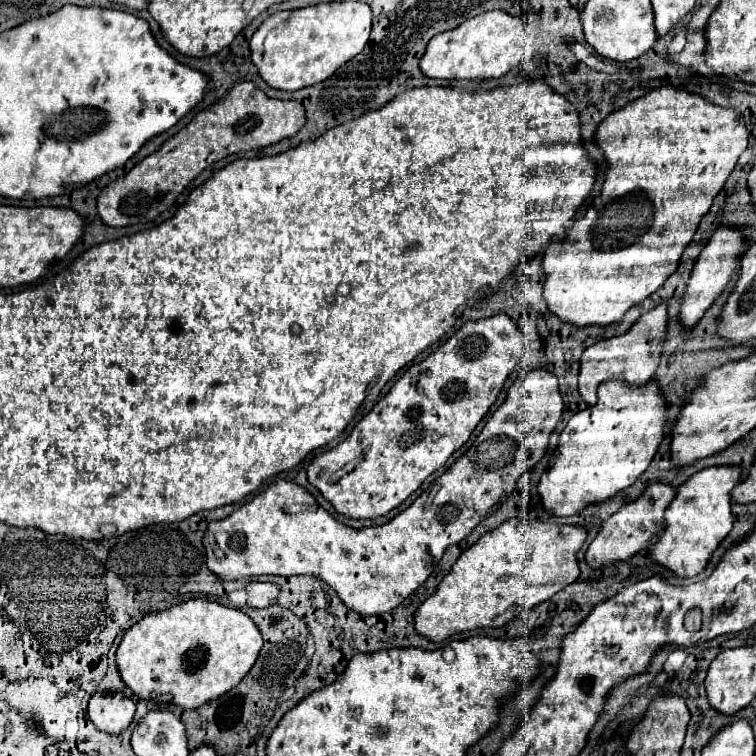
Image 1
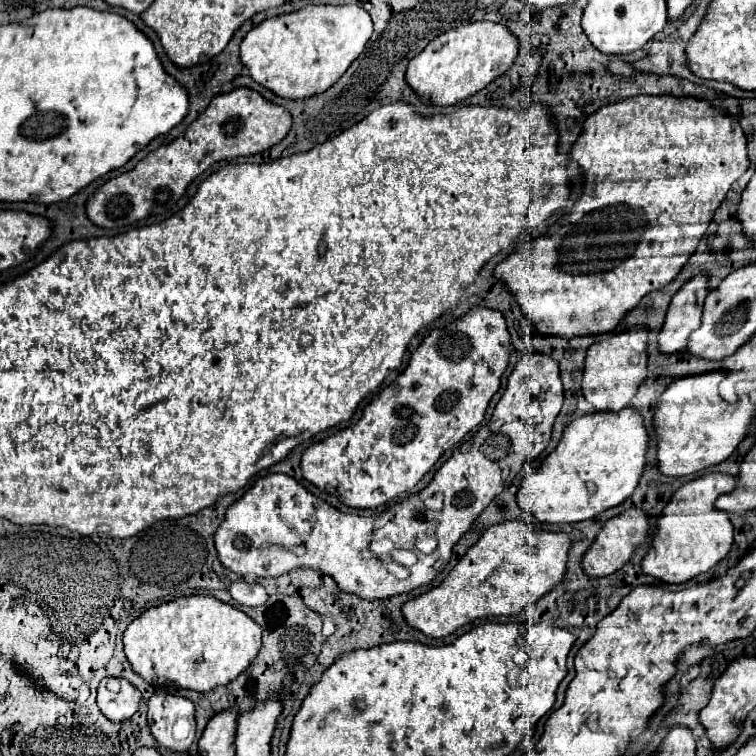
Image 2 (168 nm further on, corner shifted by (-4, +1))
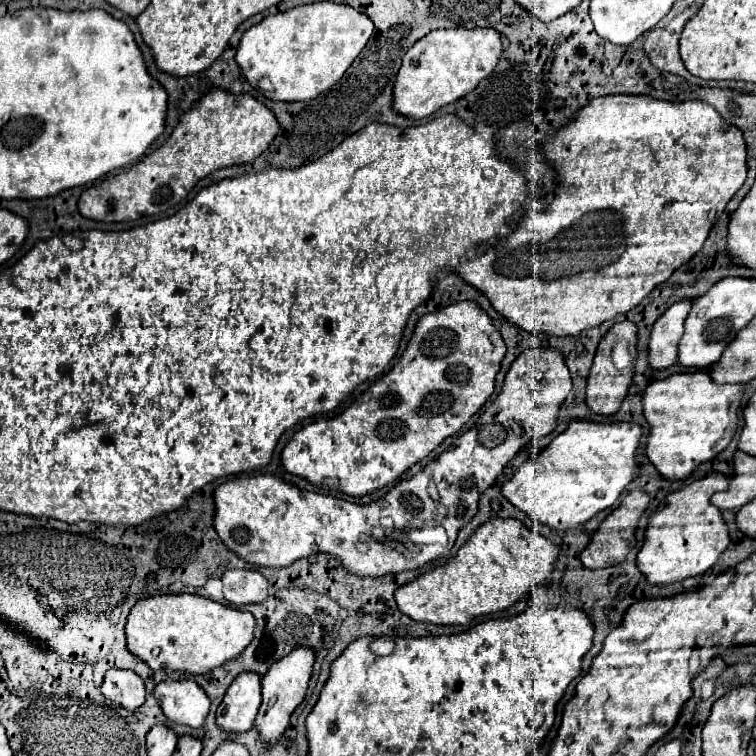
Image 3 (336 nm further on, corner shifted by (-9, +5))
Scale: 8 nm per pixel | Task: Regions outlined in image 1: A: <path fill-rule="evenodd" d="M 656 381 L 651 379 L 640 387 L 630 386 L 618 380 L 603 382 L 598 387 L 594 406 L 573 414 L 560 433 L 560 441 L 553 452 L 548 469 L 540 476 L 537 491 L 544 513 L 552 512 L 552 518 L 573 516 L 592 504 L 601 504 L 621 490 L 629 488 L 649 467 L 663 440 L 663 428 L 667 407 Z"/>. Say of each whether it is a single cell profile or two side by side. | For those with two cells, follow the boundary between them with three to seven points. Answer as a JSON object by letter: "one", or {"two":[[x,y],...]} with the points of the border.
{"A":"one"}

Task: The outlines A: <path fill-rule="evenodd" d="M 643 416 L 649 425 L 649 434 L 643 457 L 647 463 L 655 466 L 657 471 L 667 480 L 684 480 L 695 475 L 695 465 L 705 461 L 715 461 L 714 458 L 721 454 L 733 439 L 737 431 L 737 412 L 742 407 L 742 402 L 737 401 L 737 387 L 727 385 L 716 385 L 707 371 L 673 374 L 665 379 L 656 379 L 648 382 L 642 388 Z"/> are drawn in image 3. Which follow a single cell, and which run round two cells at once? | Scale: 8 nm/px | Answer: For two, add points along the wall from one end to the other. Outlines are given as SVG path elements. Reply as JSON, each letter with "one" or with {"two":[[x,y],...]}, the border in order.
{"A":"one"}

